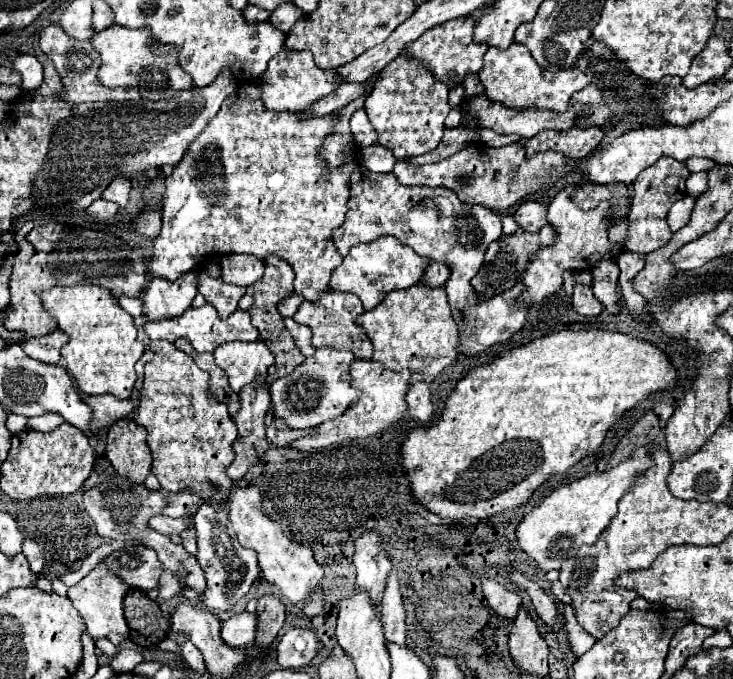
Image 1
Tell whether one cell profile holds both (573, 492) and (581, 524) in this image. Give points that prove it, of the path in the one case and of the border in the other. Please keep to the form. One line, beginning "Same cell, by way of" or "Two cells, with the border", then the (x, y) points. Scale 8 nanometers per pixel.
Same cell, by way of (580, 508)

